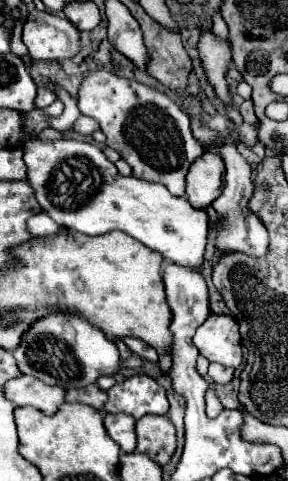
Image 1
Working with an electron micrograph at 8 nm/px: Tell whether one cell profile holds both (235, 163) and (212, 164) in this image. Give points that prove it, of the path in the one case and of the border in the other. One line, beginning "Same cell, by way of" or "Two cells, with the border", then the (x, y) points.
Two cells, with the border (211, 205), (222, 194), (223, 178), (225, 177), (225, 165), (222, 156), (217, 152), (216, 148)

